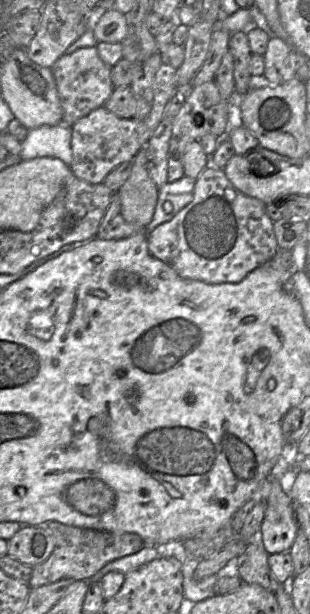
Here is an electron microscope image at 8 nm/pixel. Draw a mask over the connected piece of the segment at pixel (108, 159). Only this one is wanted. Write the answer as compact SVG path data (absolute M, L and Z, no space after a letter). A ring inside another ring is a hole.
M162 63L155 76L152 108L146 118L123 119L109 112L103 106L77 120L72 126L71 149L73 174L88 183L103 183L106 176L124 162L132 161L158 127L163 113L176 92L177 69Z

